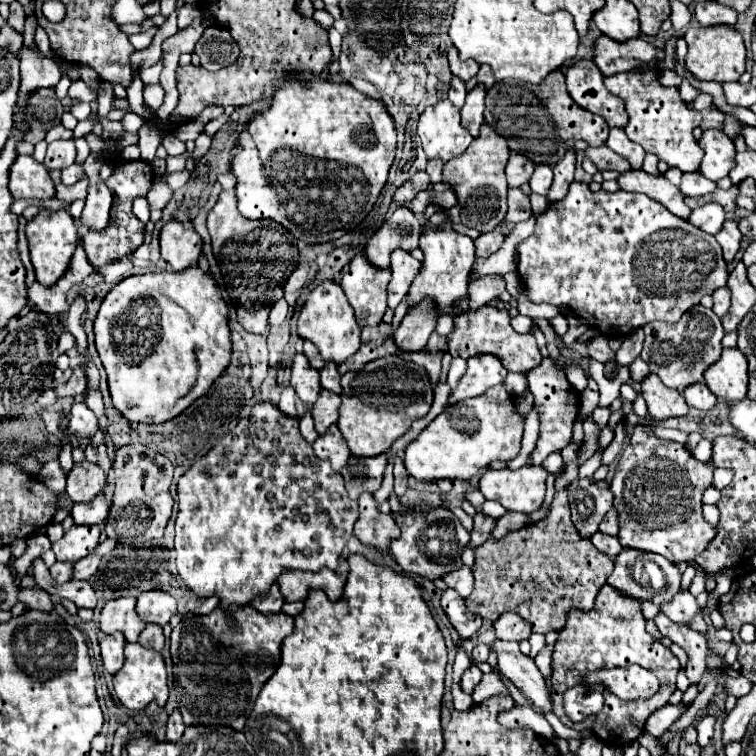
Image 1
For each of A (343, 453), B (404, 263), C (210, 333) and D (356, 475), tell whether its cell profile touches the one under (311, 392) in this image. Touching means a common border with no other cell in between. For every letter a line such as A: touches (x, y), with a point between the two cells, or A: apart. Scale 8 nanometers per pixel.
A: apart
B: apart
C: apart
D: apart

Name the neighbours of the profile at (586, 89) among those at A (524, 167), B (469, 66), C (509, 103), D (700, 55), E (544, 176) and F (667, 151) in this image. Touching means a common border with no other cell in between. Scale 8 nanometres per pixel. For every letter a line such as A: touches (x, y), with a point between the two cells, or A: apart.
A: apart
B: apart
C: touches (582, 107)
D: apart
E: apart
F: touches (620, 98)

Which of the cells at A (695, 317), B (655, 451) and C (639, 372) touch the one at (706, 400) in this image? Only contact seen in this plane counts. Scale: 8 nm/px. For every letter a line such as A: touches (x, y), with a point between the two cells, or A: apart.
A: touches (692, 384)
B: apart
C: apart

